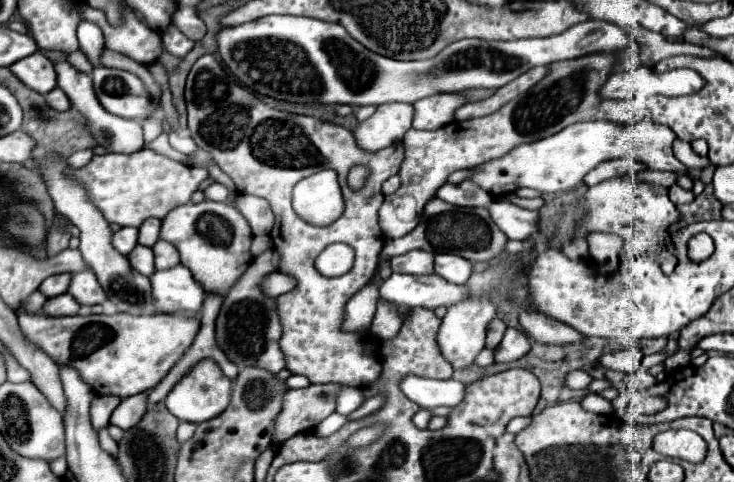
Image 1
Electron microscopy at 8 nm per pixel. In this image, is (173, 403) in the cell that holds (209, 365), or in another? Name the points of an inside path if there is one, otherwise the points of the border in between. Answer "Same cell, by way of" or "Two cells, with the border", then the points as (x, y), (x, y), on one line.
Same cell, by way of (175, 402)

